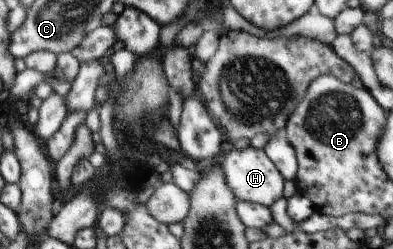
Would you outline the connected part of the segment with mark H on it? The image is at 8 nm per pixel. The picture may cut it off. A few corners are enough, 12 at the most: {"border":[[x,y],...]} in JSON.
{"border":[[229,144],[219,158],[237,201],[269,208],[283,175],[263,149]]}

